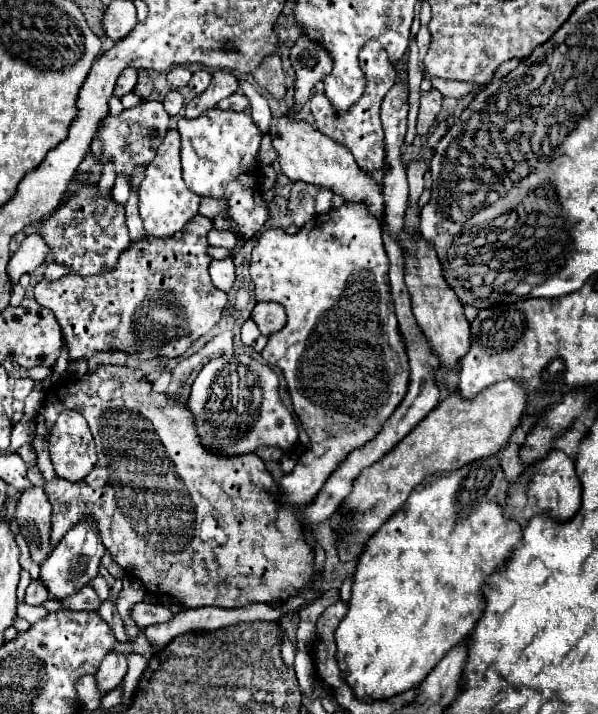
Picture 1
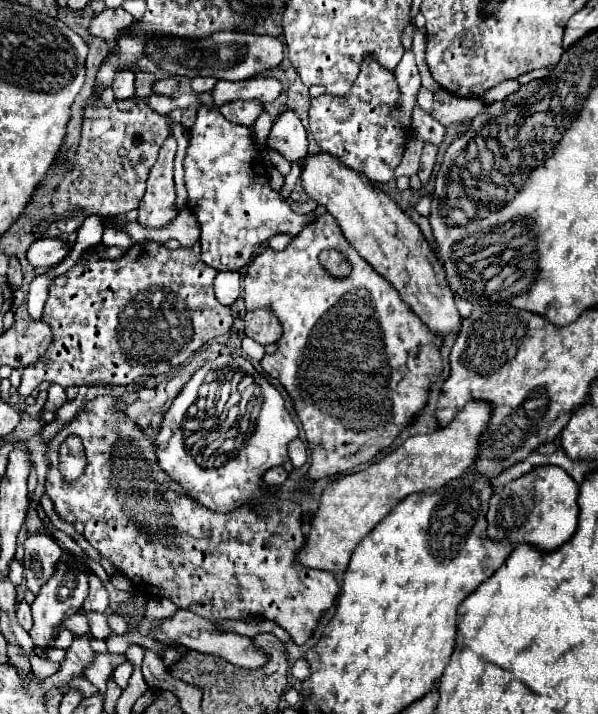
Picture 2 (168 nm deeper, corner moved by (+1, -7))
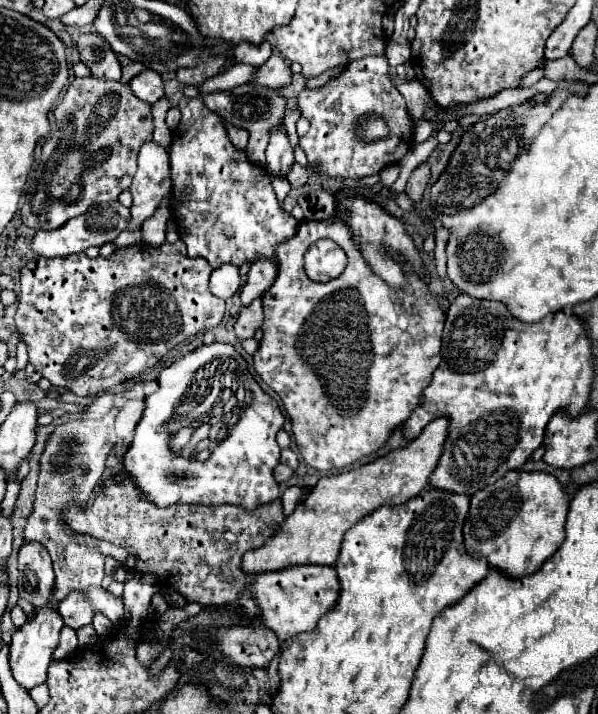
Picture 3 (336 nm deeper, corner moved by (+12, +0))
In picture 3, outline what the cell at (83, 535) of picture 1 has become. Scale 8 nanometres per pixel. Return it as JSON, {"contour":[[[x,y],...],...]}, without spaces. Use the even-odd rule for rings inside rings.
{"contour":[[[44,607],[44,609],[38,609],[36,615],[32,619],[28,619],[26,625],[22,625],[12,635],[10,669],[12,669],[12,677],[16,679],[16,683],[20,687],[24,687],[26,691],[32,691],[36,685],[42,685],[46,681],[46,671],[52,663],[52,651],[58,645],[58,635],[60,635],[62,627],[64,627],[64,623],[60,621],[60,615],[56,613],[56,609]]]}

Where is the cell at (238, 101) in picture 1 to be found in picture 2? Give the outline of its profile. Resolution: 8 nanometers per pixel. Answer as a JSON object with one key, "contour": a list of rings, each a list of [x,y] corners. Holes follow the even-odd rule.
{"contour":[[[235,100],[235,102],[229,102],[229,104],[223,104],[219,108],[219,112],[231,120],[233,124],[243,124],[243,126],[253,126],[257,116],[261,114],[263,106],[259,100]]]}

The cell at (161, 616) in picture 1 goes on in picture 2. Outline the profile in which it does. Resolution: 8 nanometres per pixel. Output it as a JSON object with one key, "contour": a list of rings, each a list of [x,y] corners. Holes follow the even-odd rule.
{"contour":[[[177,610],[177,614],[173,618],[159,620],[159,626],[161,626],[161,632],[173,644],[183,644],[189,650],[199,650],[199,652],[205,652],[205,654],[215,654],[215,656],[221,656],[221,658],[229,660],[235,666],[251,668],[251,670],[257,670],[257,668],[261,668],[265,664],[265,654],[255,650],[255,646],[251,644],[251,640],[247,636],[223,632],[215,624],[211,624],[209,620],[203,620],[203,618],[199,618],[199,616],[195,616],[195,614],[187,612],[187,610]]]}

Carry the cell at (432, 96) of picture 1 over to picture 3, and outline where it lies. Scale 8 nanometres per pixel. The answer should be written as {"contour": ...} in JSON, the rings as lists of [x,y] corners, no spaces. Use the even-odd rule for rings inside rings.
{"contour":[[[422,163],[408,179],[408,185],[406,185],[406,195],[412,199],[412,201],[422,201],[424,197],[424,189],[430,181],[430,165],[428,163]]]}

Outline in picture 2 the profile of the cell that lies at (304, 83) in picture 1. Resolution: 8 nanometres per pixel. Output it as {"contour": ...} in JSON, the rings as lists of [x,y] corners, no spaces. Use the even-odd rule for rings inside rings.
{"contour":[[[287,108],[273,120],[267,144],[279,150],[289,162],[297,162],[307,154],[307,132],[293,108]]]}

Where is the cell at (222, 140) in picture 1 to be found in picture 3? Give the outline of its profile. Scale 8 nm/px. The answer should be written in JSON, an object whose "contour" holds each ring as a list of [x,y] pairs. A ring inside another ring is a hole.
{"contour":[[[182,97],[178,103],[182,113],[180,125],[172,131],[172,149],[170,149],[170,167],[172,167],[172,217],[178,223],[180,239],[188,247],[188,257],[204,257],[214,269],[232,263],[236,267],[244,263],[254,263],[258,259],[272,259],[274,249],[296,235],[300,221],[292,219],[286,211],[280,209],[276,193],[272,189],[270,177],[264,167],[258,167],[248,161],[244,151],[238,151],[224,129],[224,121],[216,117],[200,97],[188,99]]]}

